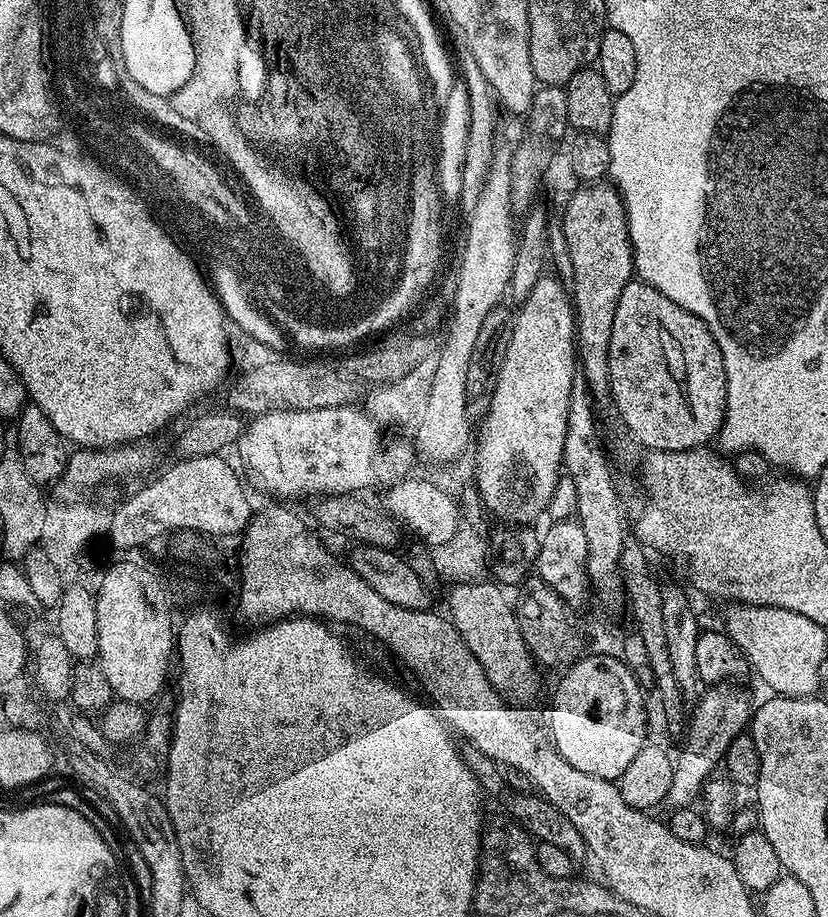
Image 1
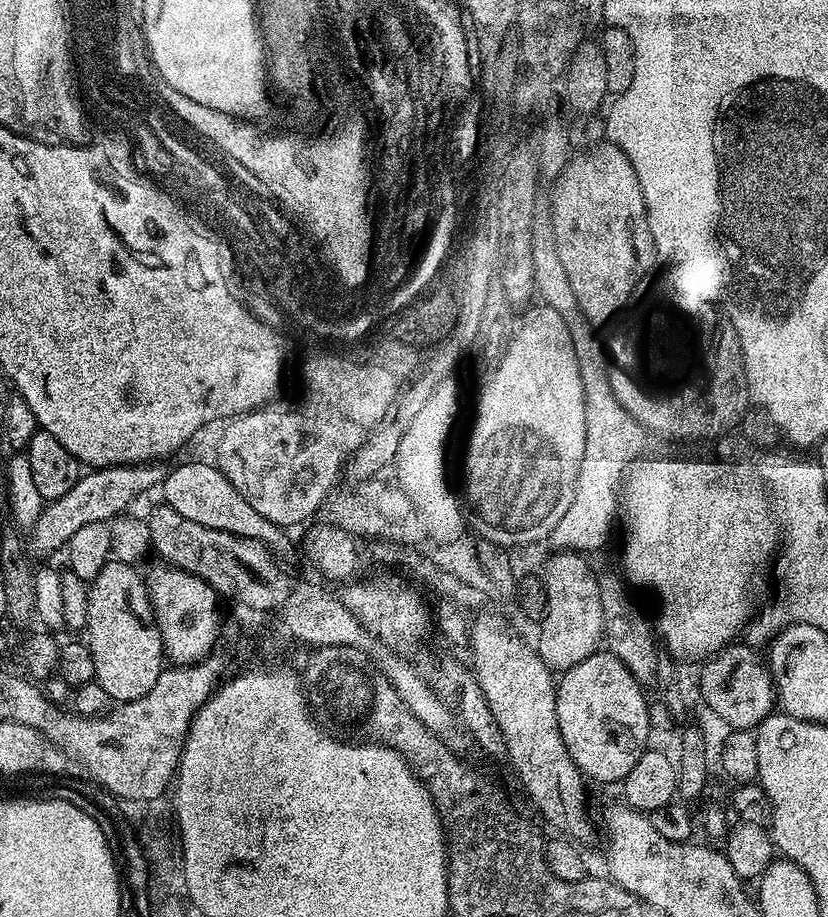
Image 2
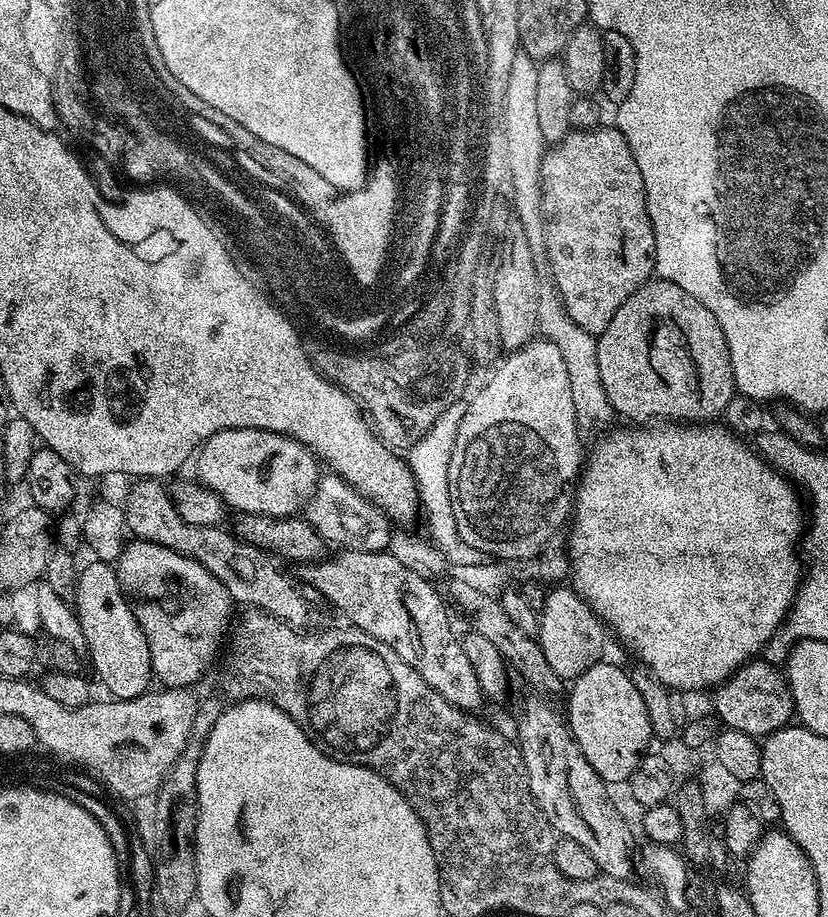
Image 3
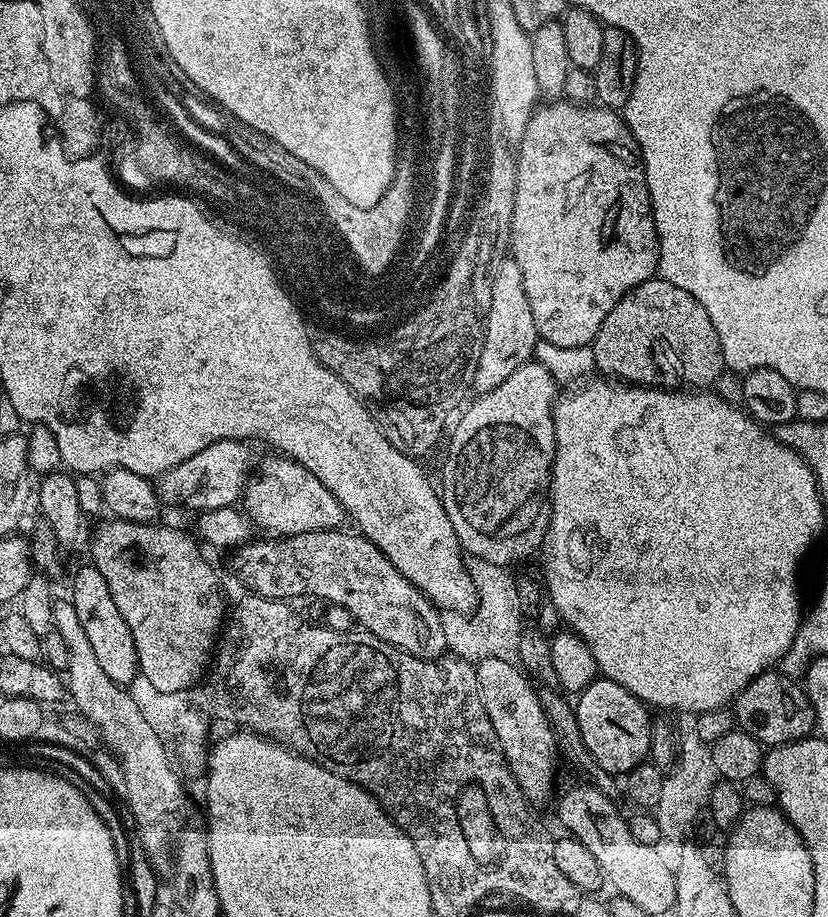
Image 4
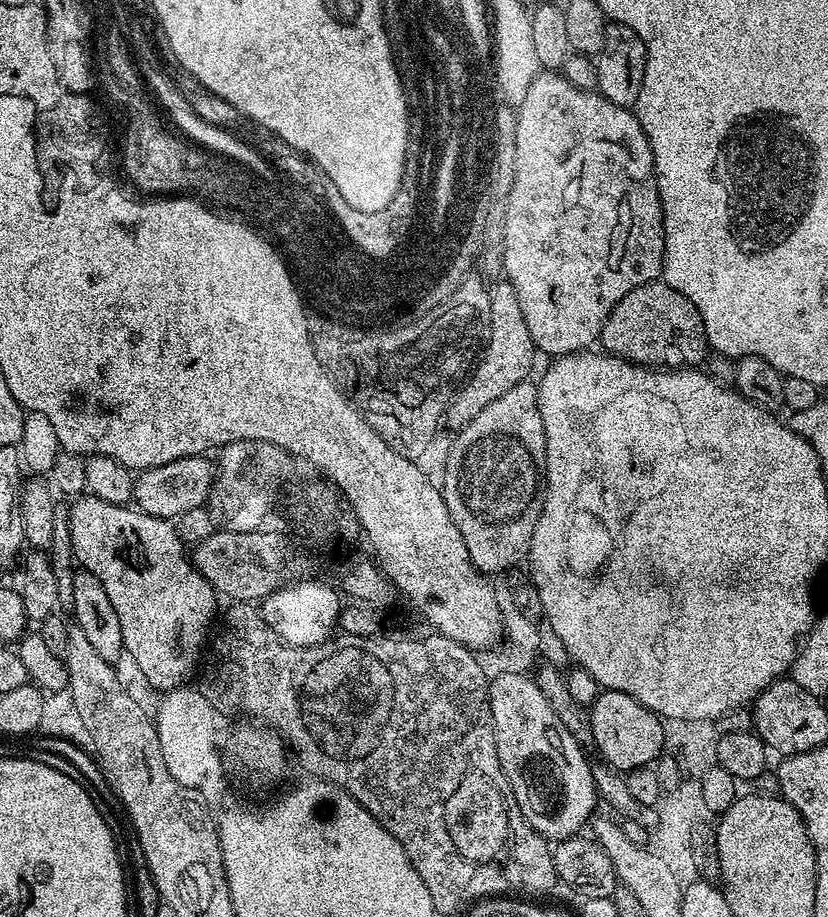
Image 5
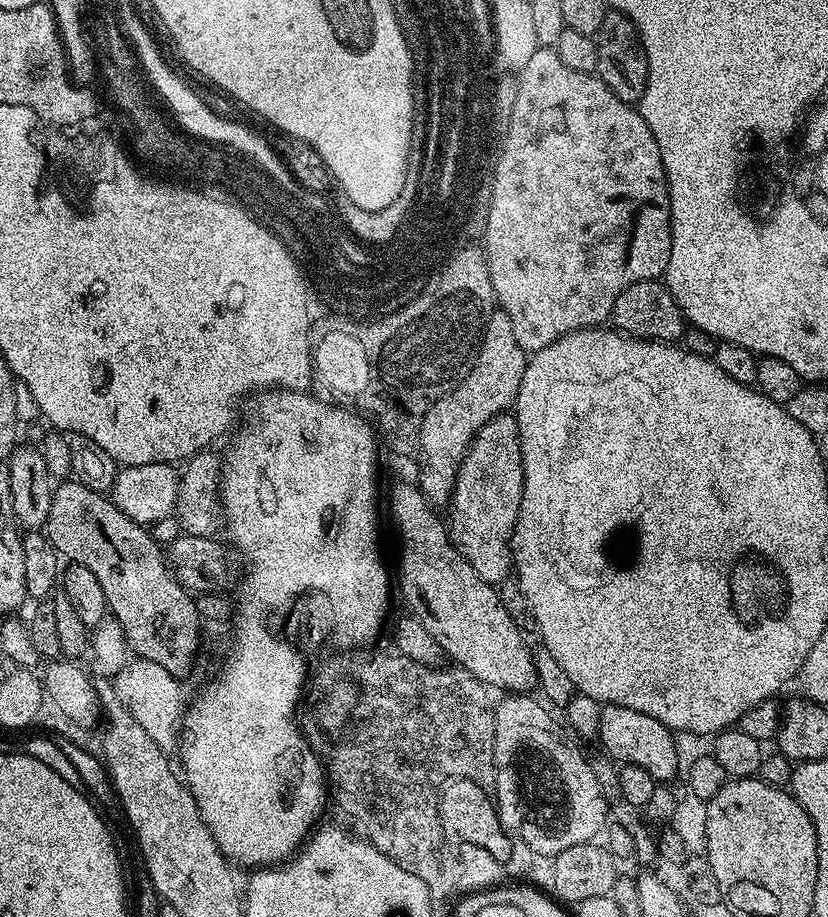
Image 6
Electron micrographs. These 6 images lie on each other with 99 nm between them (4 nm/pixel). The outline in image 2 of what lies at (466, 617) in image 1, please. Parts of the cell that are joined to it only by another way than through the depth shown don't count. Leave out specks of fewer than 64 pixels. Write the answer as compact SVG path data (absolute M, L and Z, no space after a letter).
M482 619L476 626L476 656L470 660L470 667L475 675L476 681L482 686L482 692L486 698L486 702L490 706L494 718L498 722L501 732L504 733L504 747L506 749L506 756L512 759L512 764L514 767L515 775L521 776L523 780L528 781L528 786L532 790L532 795L537 799L540 799L540 804L542 808L548 813L548 816L554 821L554 826L561 833L567 834L571 839L577 842L585 842L592 836L592 820L588 817L588 796L584 793L584 784L586 785L586 777L583 772L580 771L580 767L576 765L576 762L570 750L566 748L566 742L562 738L560 733L560 727L558 726L558 714L556 713L556 689L558 687L557 681L554 679L554 672L551 668L548 668L544 664L542 658L539 654L530 650L527 644L520 644L520 641L516 641L514 636L508 635L504 628L501 628L500 624L493 619Z

